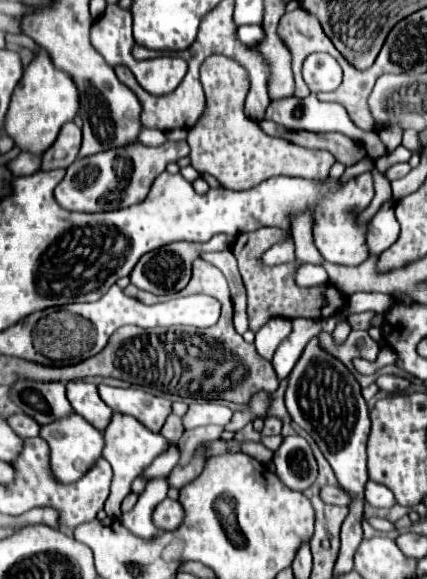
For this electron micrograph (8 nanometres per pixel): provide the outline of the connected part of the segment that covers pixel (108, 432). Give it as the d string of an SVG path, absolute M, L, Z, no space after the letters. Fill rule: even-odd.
M114 413L114 417L110 419L110 425L104 429L104 439L106 439L106 447L104 447L104 453L102 457L112 465L112 471L114 471L114 477L112 477L112 491L110 491L110 497L106 501L106 515L108 517L114 517L118 519L120 517L120 503L122 499L130 493L130 485L132 481L144 471L144 467L150 465L150 461L160 455L164 449L166 449L166 439L158 433L152 433L150 429L146 429L142 423L138 423L134 417L130 415L120 415L120 413Z

